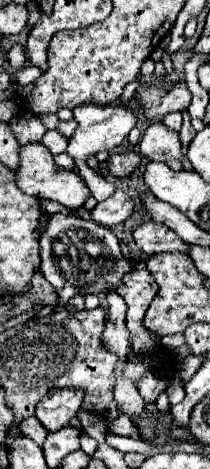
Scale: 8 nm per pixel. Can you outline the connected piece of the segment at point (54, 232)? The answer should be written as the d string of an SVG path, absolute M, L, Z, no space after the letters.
M52 214L46 232L40 236L40 270L44 278L56 288L60 302L66 304L76 294L98 294L104 296L138 260L124 258L118 244L104 244L104 236L112 234L110 228L104 228L92 220L80 216L64 216Z

